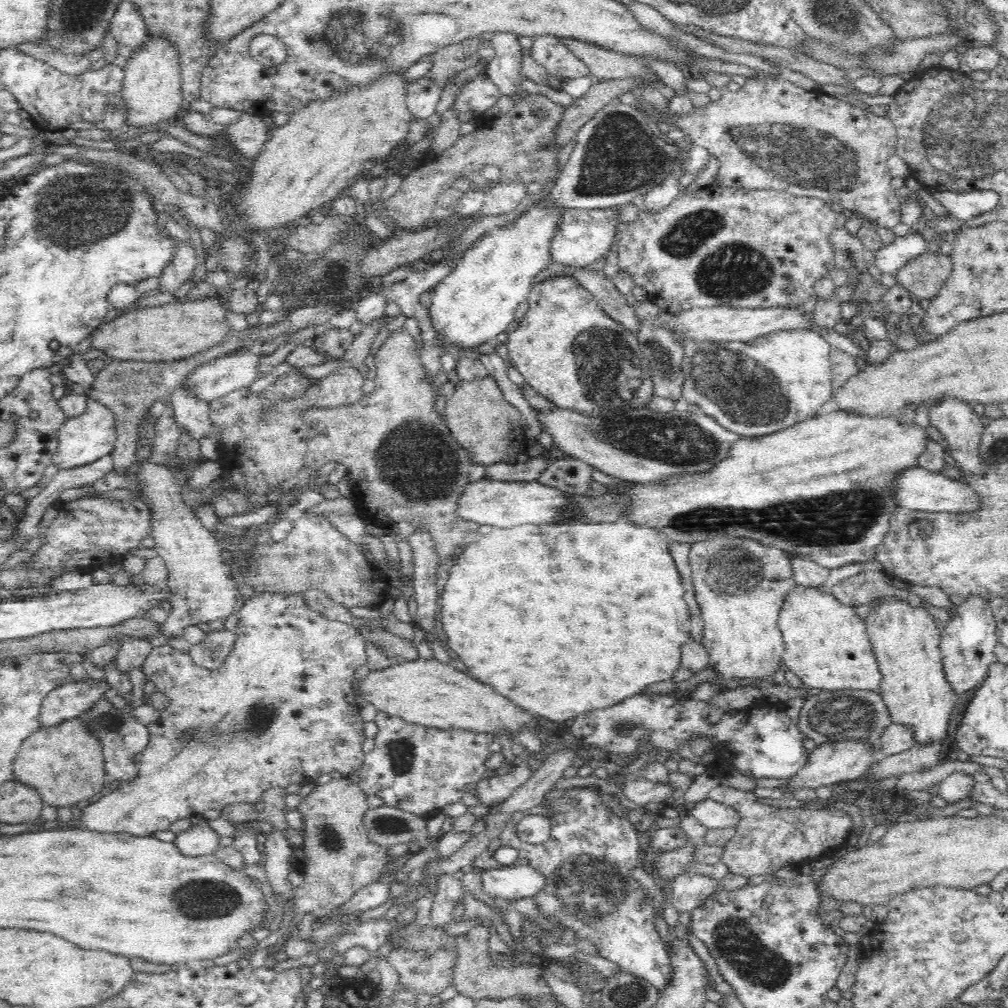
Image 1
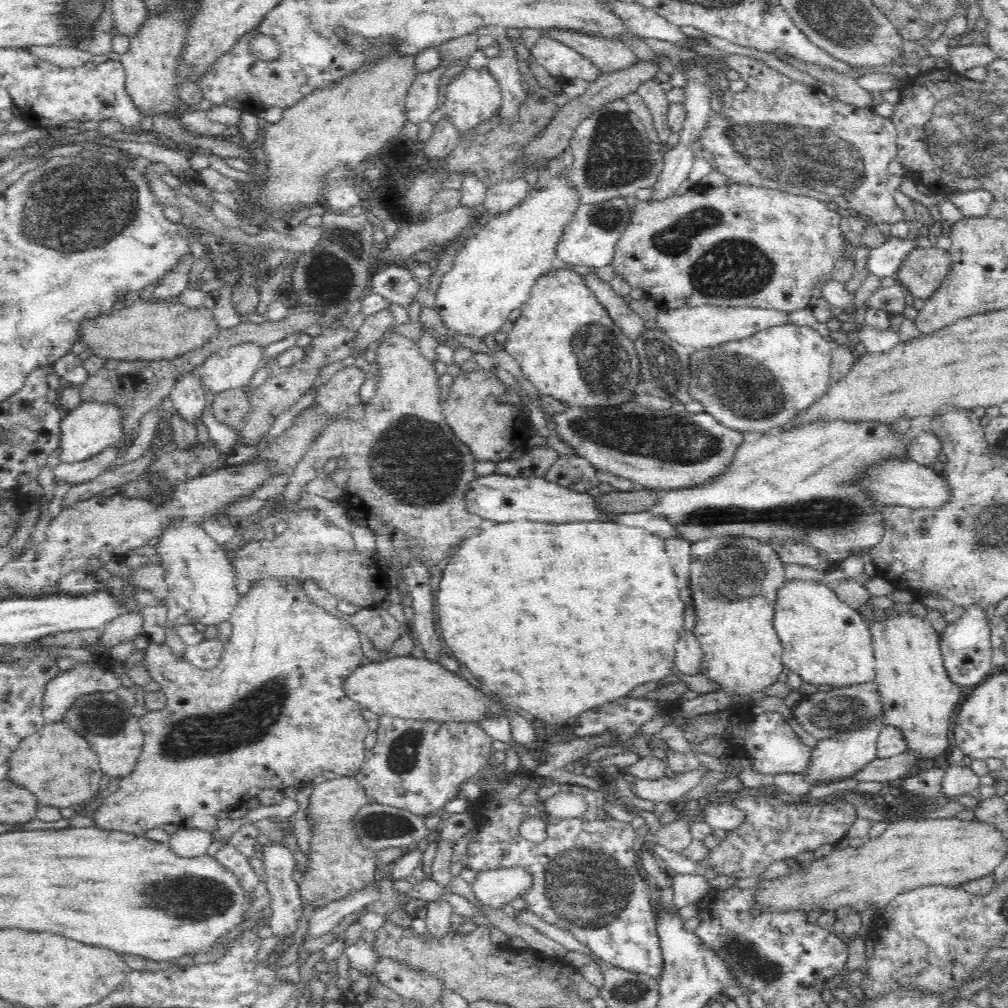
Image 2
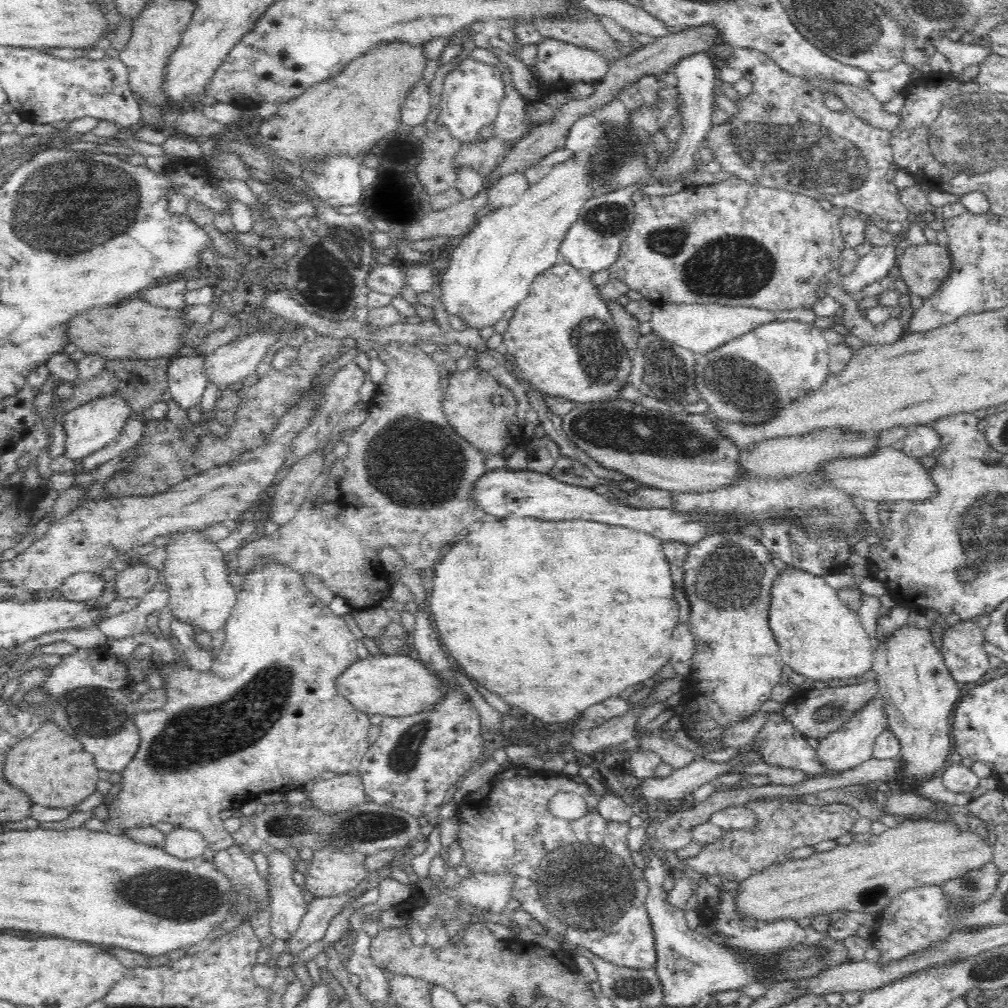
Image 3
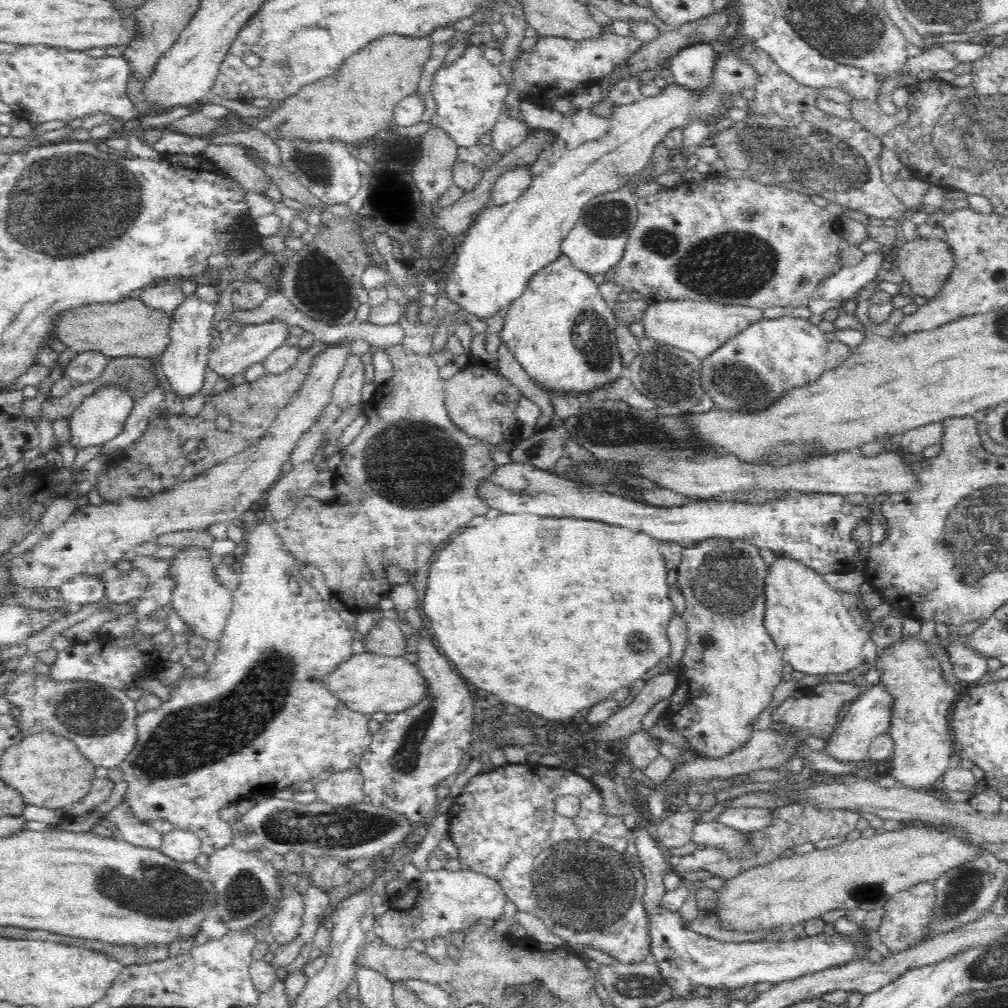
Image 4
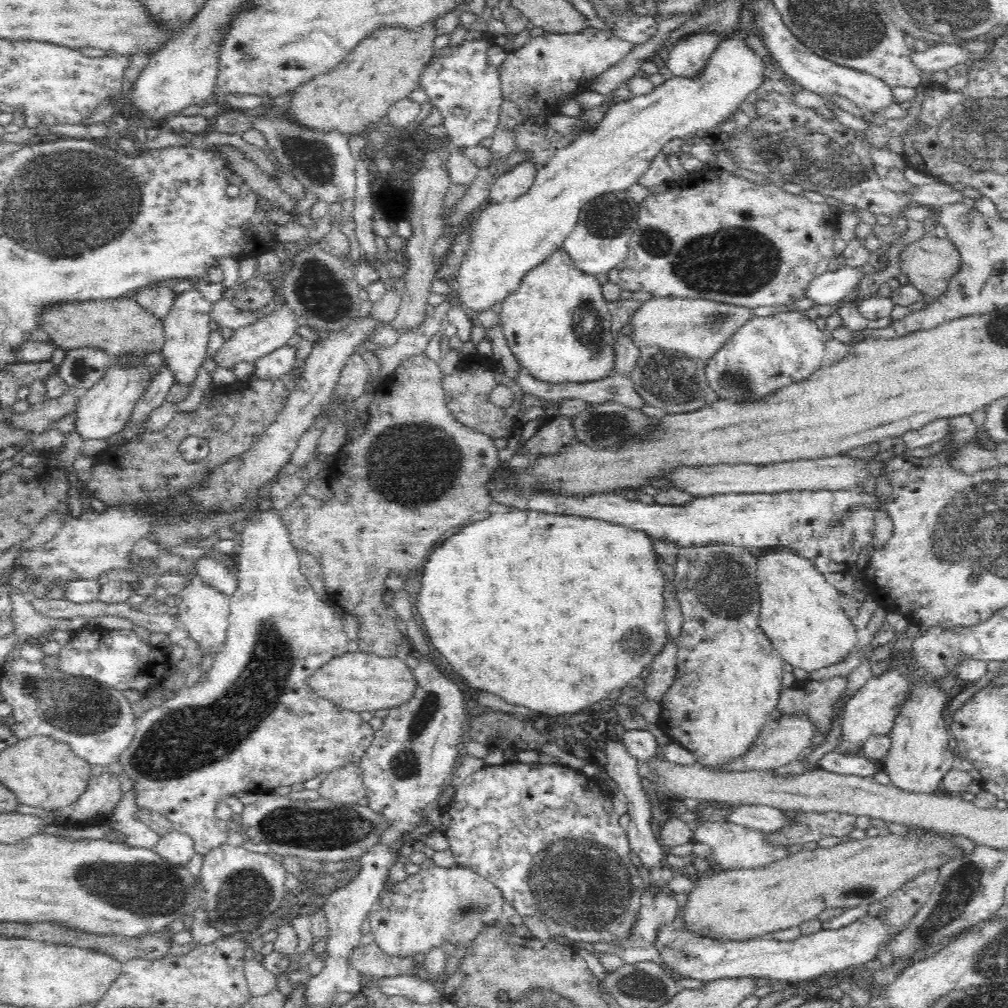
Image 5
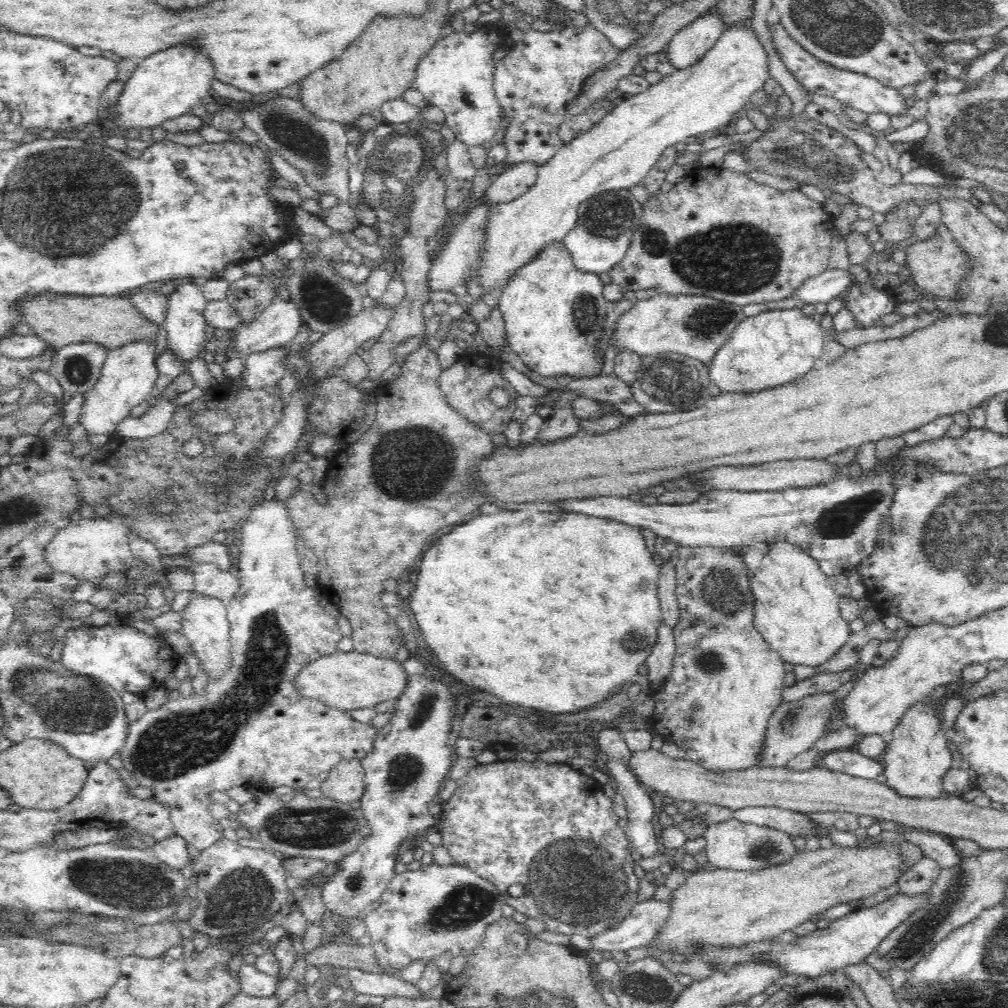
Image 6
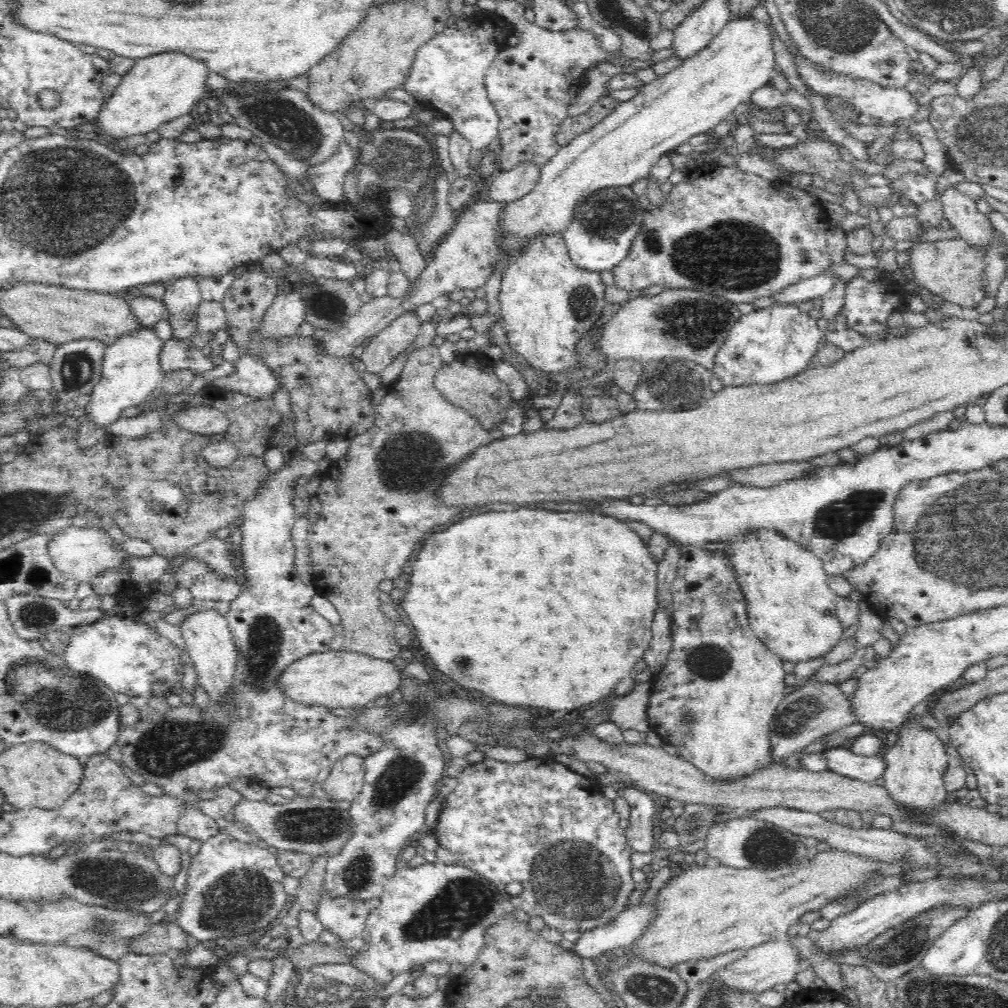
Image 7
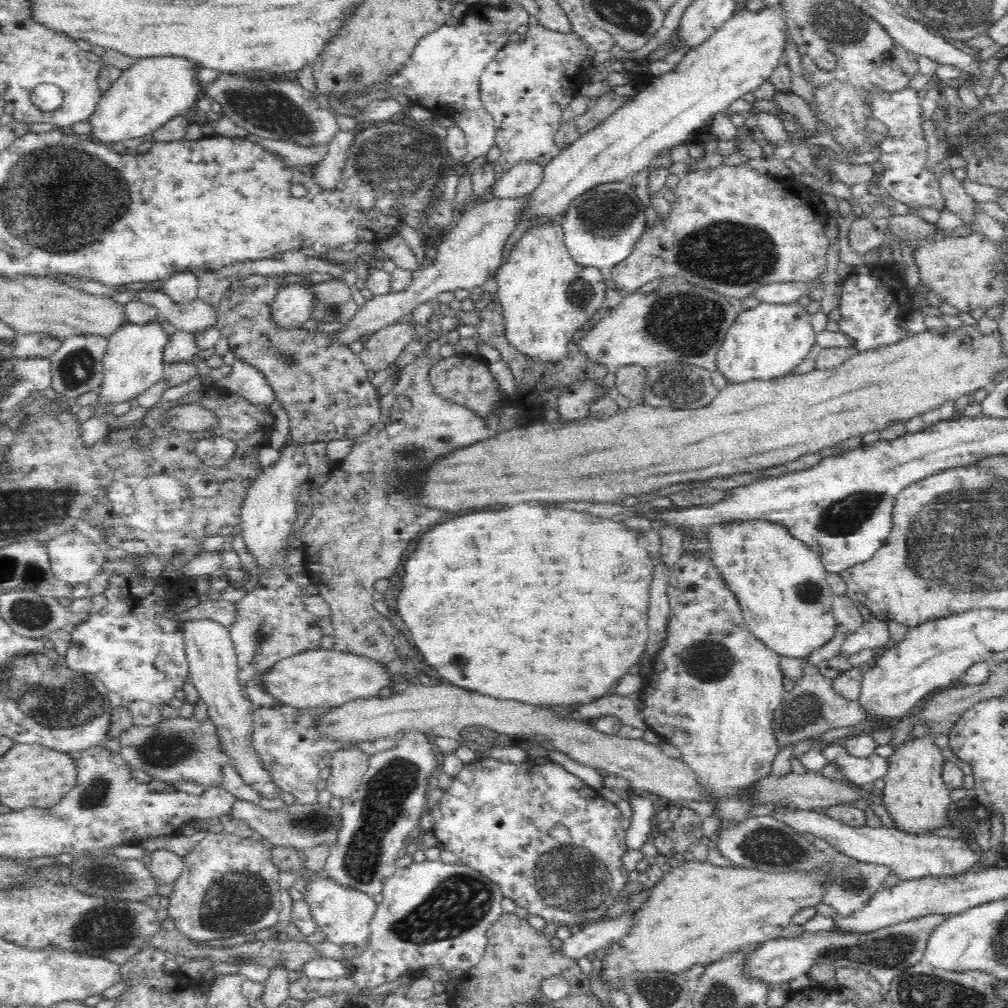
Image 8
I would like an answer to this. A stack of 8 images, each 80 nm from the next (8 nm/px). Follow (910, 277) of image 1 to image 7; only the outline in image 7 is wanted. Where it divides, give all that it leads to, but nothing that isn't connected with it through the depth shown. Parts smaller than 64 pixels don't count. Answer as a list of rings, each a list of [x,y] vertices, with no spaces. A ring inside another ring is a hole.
[[[961,238],[936,240],[933,242],[920,242],[912,248],[907,250],[910,255],[908,263],[908,274],[915,282],[924,286],[926,290],[933,294],[939,294],[944,300],[955,303],[962,308],[975,308],[986,298],[986,291],[984,287],[984,269],[986,263],[984,258],[986,257],[985,250],[979,250],[979,248],[971,248],[969,244],[965,244]]]

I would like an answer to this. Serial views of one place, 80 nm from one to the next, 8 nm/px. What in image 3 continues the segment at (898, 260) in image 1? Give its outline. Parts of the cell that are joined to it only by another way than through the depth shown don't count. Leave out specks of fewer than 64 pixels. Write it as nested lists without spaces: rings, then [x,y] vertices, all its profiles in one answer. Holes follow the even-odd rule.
[[[898,239],[887,245],[878,245],[866,255],[860,257],[856,270],[850,276],[838,279],[838,285],[844,285],[852,292],[858,292],[876,280],[880,280],[895,271],[899,254],[904,244]]]

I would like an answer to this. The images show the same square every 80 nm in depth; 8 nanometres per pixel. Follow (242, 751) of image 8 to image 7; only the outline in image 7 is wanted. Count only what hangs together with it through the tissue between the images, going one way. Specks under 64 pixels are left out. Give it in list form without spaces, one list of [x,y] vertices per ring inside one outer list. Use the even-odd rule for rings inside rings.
[[[198,609],[184,618],[180,629],[186,643],[185,658],[196,668],[197,684],[208,693],[210,701],[217,701],[228,695],[229,682],[232,681],[237,657],[228,619],[220,613],[220,609]]]

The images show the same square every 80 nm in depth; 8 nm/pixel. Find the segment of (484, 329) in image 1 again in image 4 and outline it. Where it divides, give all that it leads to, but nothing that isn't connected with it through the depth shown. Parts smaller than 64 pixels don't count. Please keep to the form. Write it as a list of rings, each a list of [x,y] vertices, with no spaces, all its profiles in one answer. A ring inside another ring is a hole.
[[[732,48],[716,56],[714,82],[704,94],[695,94],[677,84],[670,84],[660,94],[642,97],[637,102],[618,106],[611,114],[612,126],[606,136],[588,141],[578,148],[566,149],[558,161],[552,162],[542,174],[532,179],[530,186],[514,202],[500,206],[488,205],[478,213],[472,226],[456,242],[452,270],[444,280],[442,293],[448,296],[448,300],[454,306],[478,320],[494,318],[502,308],[509,308],[512,302],[524,294],[528,282],[531,282],[536,273],[558,260],[562,241],[578,223],[584,205],[589,200],[599,194],[619,189],[632,176],[637,178],[636,174],[649,164],[655,146],[672,129],[680,127],[683,130],[690,115],[702,113],[706,115],[708,122],[713,123],[716,117],[724,115],[727,105],[731,104],[730,96],[740,94],[744,88],[752,88],[756,79],[756,71],[740,59],[739,49]]]

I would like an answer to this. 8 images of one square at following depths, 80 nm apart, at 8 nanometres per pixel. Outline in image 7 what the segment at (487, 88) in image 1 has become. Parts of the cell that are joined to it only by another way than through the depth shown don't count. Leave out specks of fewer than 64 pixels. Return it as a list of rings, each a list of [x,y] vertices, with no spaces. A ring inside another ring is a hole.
[[[479,11],[467,29],[446,28],[416,52],[416,61],[404,90],[428,109],[443,114],[474,149],[488,147],[499,136],[500,115],[488,97],[486,80],[497,54],[513,35],[513,25],[496,12]]]

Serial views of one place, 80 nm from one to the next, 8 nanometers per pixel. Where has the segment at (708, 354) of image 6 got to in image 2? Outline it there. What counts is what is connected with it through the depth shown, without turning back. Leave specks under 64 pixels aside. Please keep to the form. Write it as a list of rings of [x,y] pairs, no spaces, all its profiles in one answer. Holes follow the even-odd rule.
[[[696,306],[667,309],[660,307],[654,320],[655,326],[666,331],[672,340],[689,347],[699,349],[707,346],[716,346],[722,342],[744,340],[754,334],[774,328],[774,326],[792,325],[792,318],[783,310],[774,310],[758,307],[723,307],[723,306]]]

